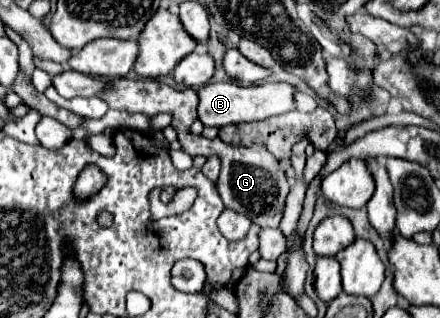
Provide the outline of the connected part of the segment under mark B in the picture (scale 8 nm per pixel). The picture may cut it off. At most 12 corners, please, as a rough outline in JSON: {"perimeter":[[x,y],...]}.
{"perimeter":[[207,83],[199,121],[225,127],[295,109],[289,83]]}

